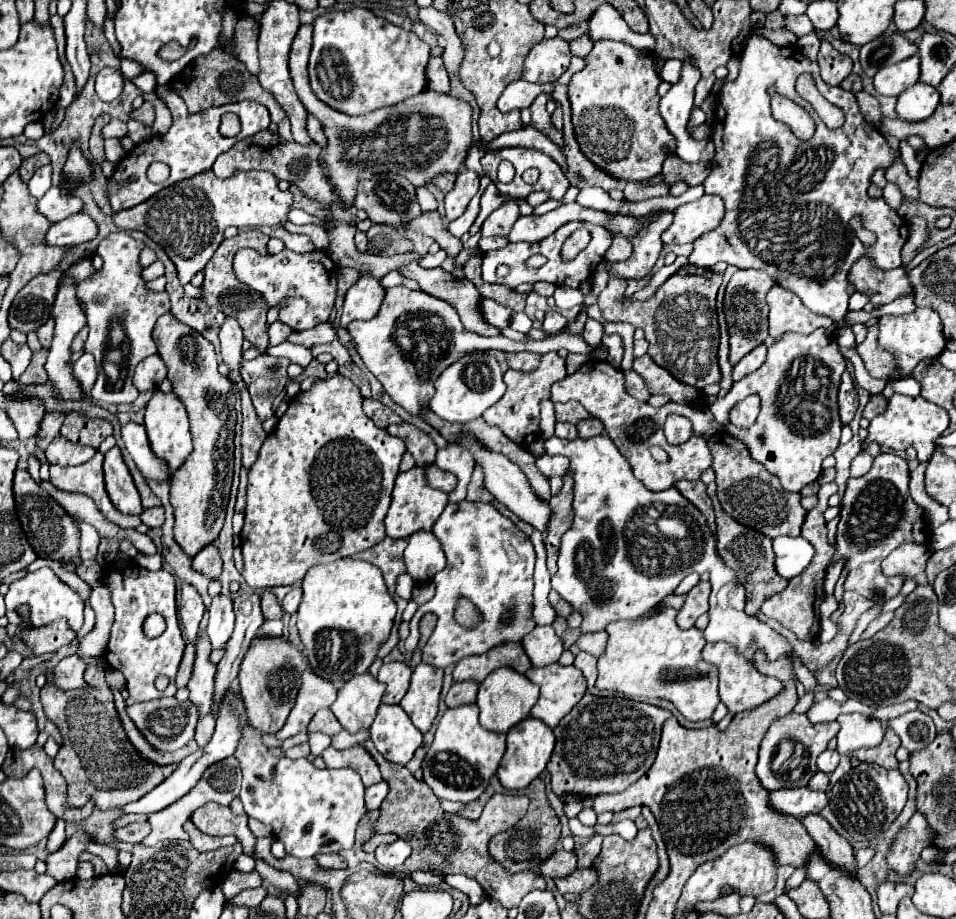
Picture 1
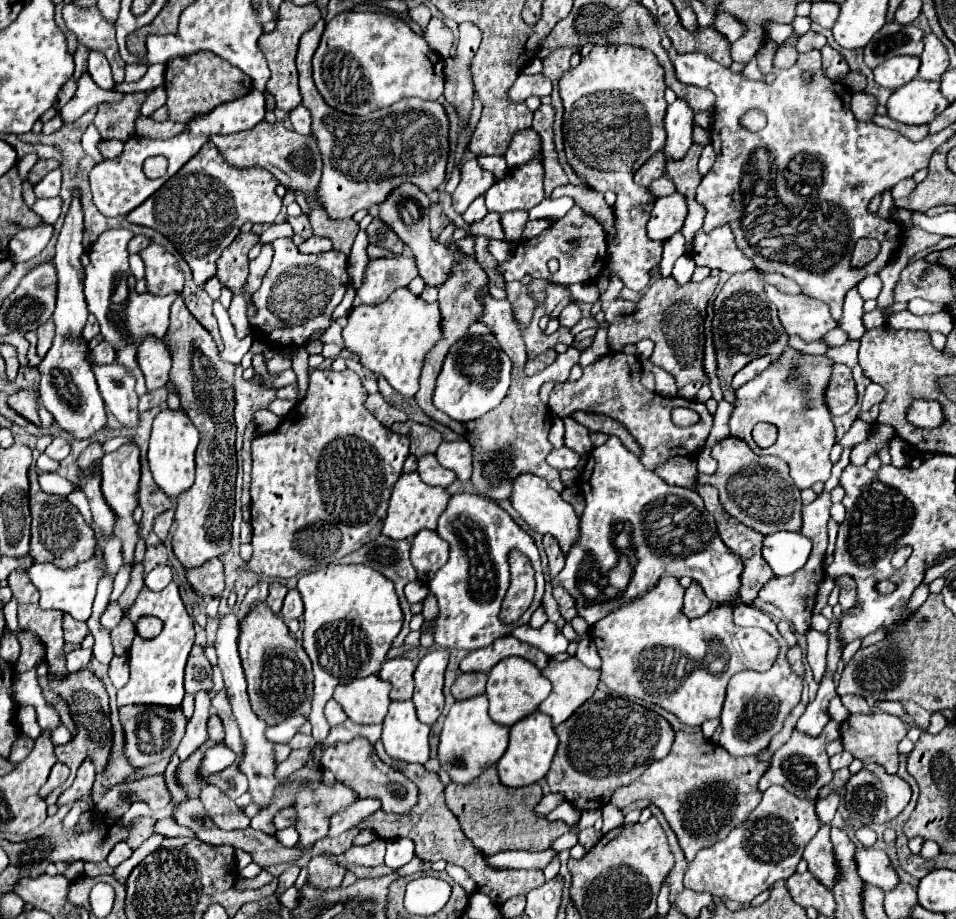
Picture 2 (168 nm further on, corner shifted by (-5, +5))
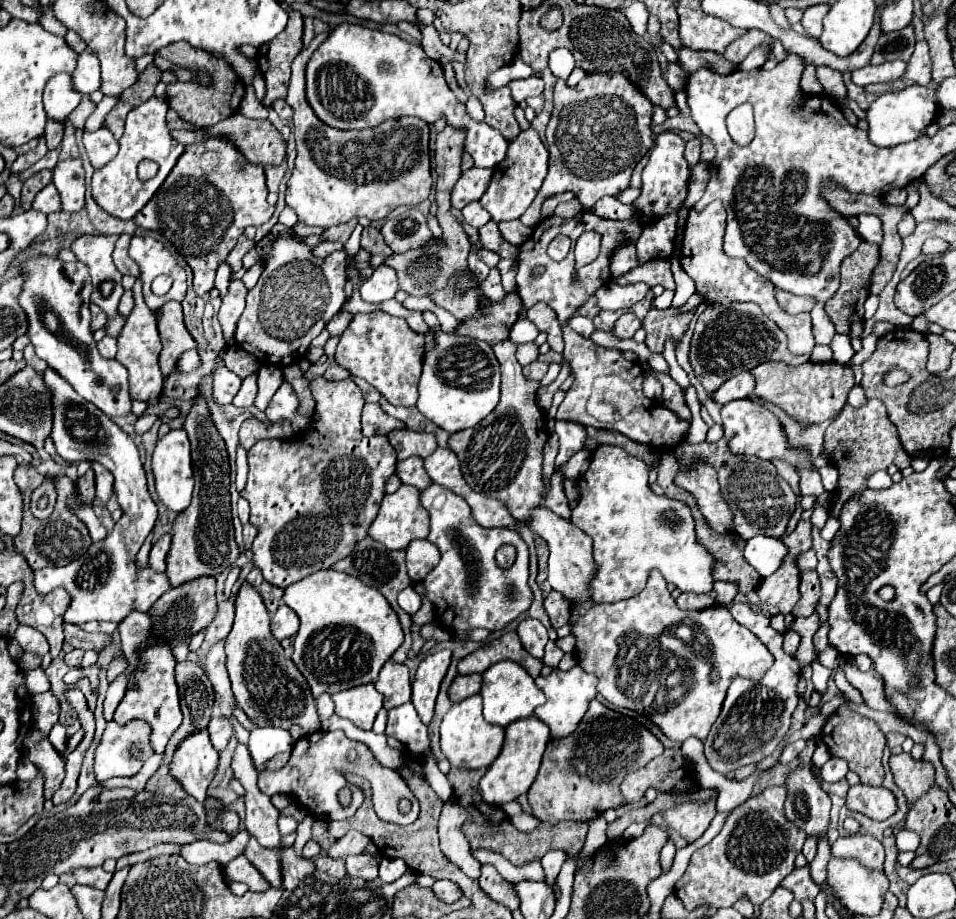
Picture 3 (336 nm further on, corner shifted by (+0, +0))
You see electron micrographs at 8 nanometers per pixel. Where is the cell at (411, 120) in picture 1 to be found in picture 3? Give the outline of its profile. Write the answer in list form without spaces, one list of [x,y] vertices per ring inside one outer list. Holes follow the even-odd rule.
[[[324,33],[316,35],[292,63],[292,79],[286,101],[294,109],[292,127],[298,157],[286,189],[286,205],[298,213],[302,223],[328,229],[354,217],[382,221],[400,205],[414,207],[422,203],[428,199],[432,189],[428,151],[430,129],[424,121],[416,117],[400,117],[378,125],[378,129],[340,131],[324,125],[310,109],[304,91],[304,69],[310,55],[324,39]]]

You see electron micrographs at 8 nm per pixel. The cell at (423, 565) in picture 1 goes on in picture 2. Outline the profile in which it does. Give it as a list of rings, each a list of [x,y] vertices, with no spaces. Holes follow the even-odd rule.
[[[423,530],[415,534],[411,544],[411,564],[417,570],[417,578],[427,584],[431,582],[431,576],[447,562],[449,548],[443,538],[435,530]]]

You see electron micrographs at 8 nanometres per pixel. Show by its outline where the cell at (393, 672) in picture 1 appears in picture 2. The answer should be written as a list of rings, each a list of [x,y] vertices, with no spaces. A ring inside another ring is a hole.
[[[393,658],[383,662],[379,676],[393,684],[391,700],[411,700],[413,696],[415,664],[409,658]]]

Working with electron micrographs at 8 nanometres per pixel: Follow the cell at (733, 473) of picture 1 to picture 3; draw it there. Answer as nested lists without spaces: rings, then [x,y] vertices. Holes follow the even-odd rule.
[[[722,437],[716,443],[680,443],[678,449],[674,451],[676,457],[680,455],[680,463],[686,467],[690,459],[700,459],[708,461],[716,471],[718,471],[718,481],[722,489],[722,497],[730,505],[734,513],[734,531],[742,539],[750,539],[754,535],[768,535],[768,537],[782,537],[786,523],[794,511],[796,505],[796,495],[792,487],[780,477],[780,487],[778,487],[778,473],[776,467],[770,461],[762,461],[758,457],[742,457],[730,453],[726,439]]]

